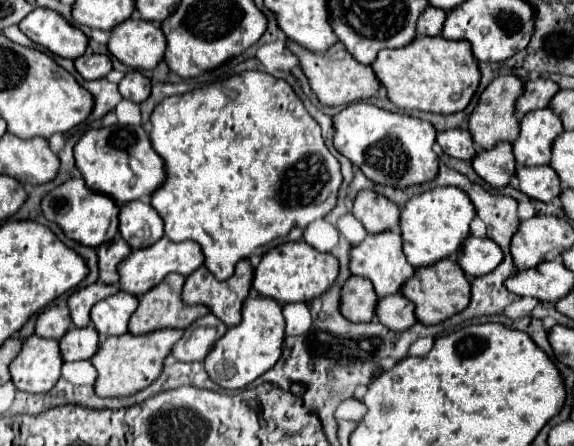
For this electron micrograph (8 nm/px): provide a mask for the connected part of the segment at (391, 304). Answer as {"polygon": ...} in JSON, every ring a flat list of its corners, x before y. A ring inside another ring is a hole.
{"polygon":[[402,294,380,298,376,304,376,318,378,318,378,322,382,322,386,328,390,328,394,332,406,330,412,324,416,324,414,304,408,298,404,298]]}

